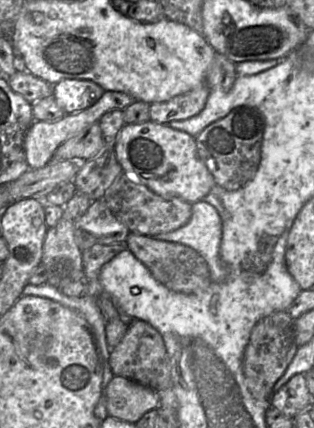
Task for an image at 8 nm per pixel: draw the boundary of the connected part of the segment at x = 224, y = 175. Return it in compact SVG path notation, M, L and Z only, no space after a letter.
M240 106L208 125L195 137L198 156L218 186L231 191L237 190L255 177L261 160L264 129L265 119L258 108Z

